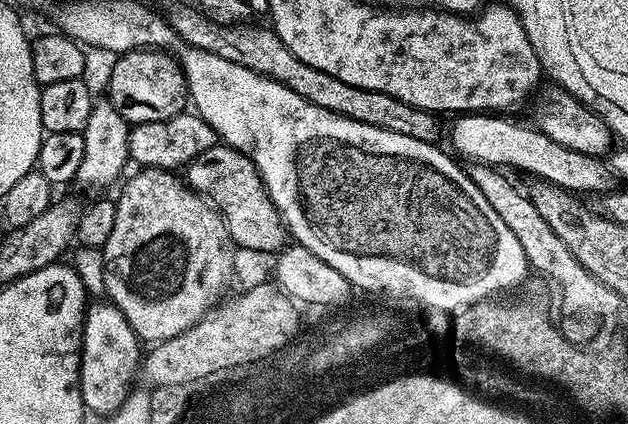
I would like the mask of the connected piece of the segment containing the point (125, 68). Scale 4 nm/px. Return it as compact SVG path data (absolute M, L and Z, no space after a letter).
M137 50L117 55L114 70L108 79L106 98L118 110L118 114L129 125L146 122L162 122L185 111L190 100L188 80L184 70L175 59L172 60L159 50Z

